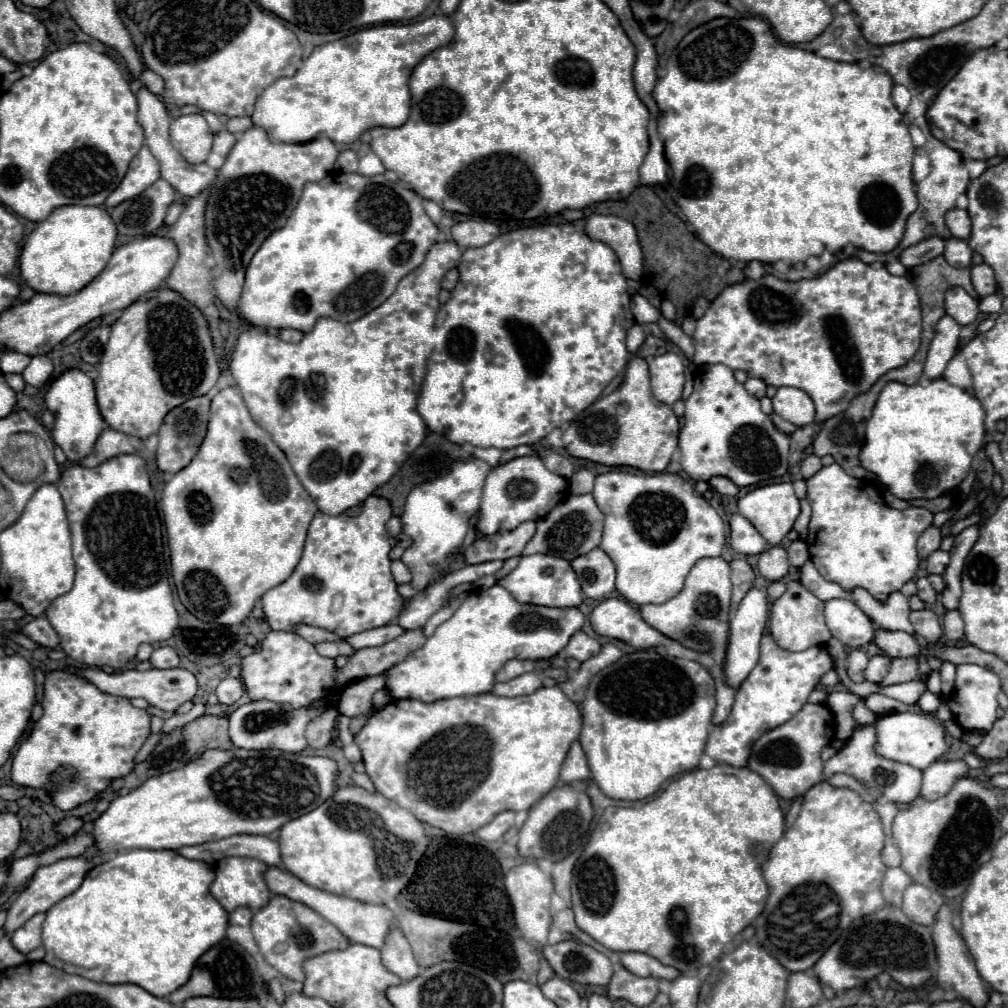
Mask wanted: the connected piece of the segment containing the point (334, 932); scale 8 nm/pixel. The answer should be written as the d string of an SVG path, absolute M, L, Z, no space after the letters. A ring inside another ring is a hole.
M272 896L268 906L260 908L254 914L250 928L252 928L252 924L254 924L254 940L258 944L260 954L264 956L264 960L270 966L274 966L282 976L286 976L290 980L298 980L298 982L304 980L302 962L306 958L324 954L326 950L344 950L348 946L348 940L334 924L330 924L326 918L322 918L312 908L308 908L300 902L294 902L286 896Z

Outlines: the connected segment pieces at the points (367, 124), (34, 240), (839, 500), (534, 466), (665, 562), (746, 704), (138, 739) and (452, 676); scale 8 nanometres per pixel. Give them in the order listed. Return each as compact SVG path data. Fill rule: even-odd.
M436 14L414 24L378 24L350 32L332 32L338 38L320 44L304 56L302 48L302 68L292 78L280 78L276 84L268 86L256 100L252 122L262 126L270 140L276 142L308 142L318 136L328 136L338 144L352 144L360 138L364 130L374 126L398 128L408 120L410 114L410 90L408 78L414 66L428 56L432 50L446 46L454 38L454 26L450 16Z
M60 206L28 234L20 254L20 274L38 292L78 292L104 270L114 242L116 224L102 206Z
M830 464L806 480L812 520L808 526L810 560L818 572L842 588L862 586L876 600L888 592L900 590L918 570L916 540L932 524L932 512L926 508L896 510L890 508L874 484L848 476L840 464Z
M538 456L514 458L506 464L492 468L492 472L488 474L480 504L480 520L476 528L482 534L496 534L512 530L526 520L536 522L542 516L546 516L556 504L560 504L560 500L564 500L566 494L568 494L566 478L550 472Z
M606 472L596 476L592 496L604 514L604 536L600 548L610 556L616 566L616 590L634 606L664 604L674 598L682 588L690 568L706 556L720 556L726 544L724 520L720 514L694 492L694 484L678 474L630 474Z
M766 632L762 636L762 642L760 642L760 660L758 664L754 666L754 670L746 676L746 680L738 686L736 690L736 700L734 700L734 706L732 706L732 712L730 716L718 724L718 726L712 726L712 732L708 736L708 742L706 742L706 754L712 756L716 762L724 762L724 764L730 764L730 766L736 766L736 768L742 768L746 766L748 762L748 756L750 756L750 750L752 750L752 744L768 730L788 722L806 702L808 702L808 696L810 692L820 684L820 678L834 666L826 646L812 646L804 652L788 652L788 650L782 650L774 638Z
M50 672L44 682L44 714L12 757L11 780L20 786L46 788L60 810L72 810L100 794L114 778L126 776L134 768L134 756L150 734L150 716L134 708L128 698L100 692L92 682L70 672Z
M498 584L484 590L472 590L454 616L440 624L434 636L426 640L424 648L416 650L404 662L392 666L386 672L386 688L394 698L414 698L424 702L484 694L492 690L494 674L508 660L552 658L568 644L568 638L580 630L582 624L584 614L578 608L520 604Z

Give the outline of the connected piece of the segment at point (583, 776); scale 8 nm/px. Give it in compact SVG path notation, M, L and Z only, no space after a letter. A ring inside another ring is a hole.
M574 742L568 750L568 756L566 756L564 764L562 764L560 782L570 784L574 780L588 780L588 776L590 776L590 770L588 770L588 764L586 764L584 750L582 750L580 742Z

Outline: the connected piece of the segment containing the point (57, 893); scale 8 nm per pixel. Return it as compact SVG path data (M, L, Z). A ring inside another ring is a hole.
M82 856L82 858L64 858L58 860L54 864L48 866L40 866L36 870L36 874L32 876L32 882L28 884L28 888L16 898L16 902L10 906L8 910L8 918L4 924L4 930L8 934L12 934L16 928L20 928L26 920L30 920L34 914L38 912L46 912L52 904L56 904L56 900L62 900L64 896L72 894L76 888L80 888L80 880L84 880L84 872L88 872L88 868L92 868L94 864Z

